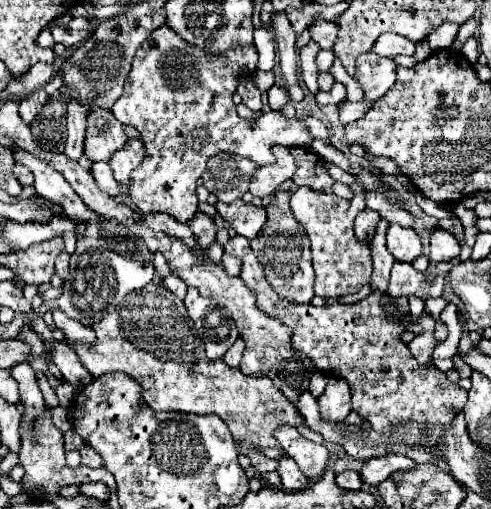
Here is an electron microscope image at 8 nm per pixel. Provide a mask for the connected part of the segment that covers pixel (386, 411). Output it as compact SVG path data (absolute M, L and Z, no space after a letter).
M232 237L226 247L226 255L232 255L242 261L240 279L256 291L260 311L280 319L292 331L292 349L306 353L314 367L328 377L342 377L352 387L352 409L372 425L374 431L384 435L386 451L394 455L406 455L420 463L430 463L430 445L406 445L398 439L396 427L406 423L422 423L448 427L456 415L462 413L468 393L452 383L444 371L440 371L432 363L418 363L414 355L410 355L408 345L400 339L406 331L402 319L388 315L380 303L380 291L372 291L366 299L354 305L324 305L314 307L312 303L298 305L288 303L278 297L270 283L264 279L264 271L260 261L252 253L250 241L244 237Z

